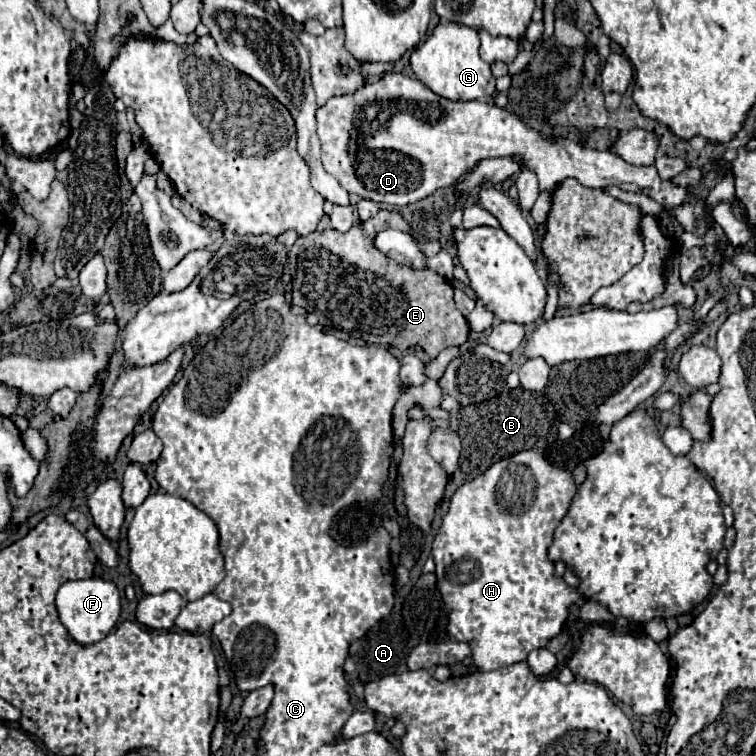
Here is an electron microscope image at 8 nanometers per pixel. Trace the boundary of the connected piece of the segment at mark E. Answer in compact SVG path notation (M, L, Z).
M371 218L345 234L325 230L297 238L287 252L289 264L295 264L293 304L317 314L321 326L339 328L367 344L395 346L401 352L417 344L429 360L449 346L463 346L469 322L455 308L451 284L429 270L411 270L383 256L373 246L377 226Z

